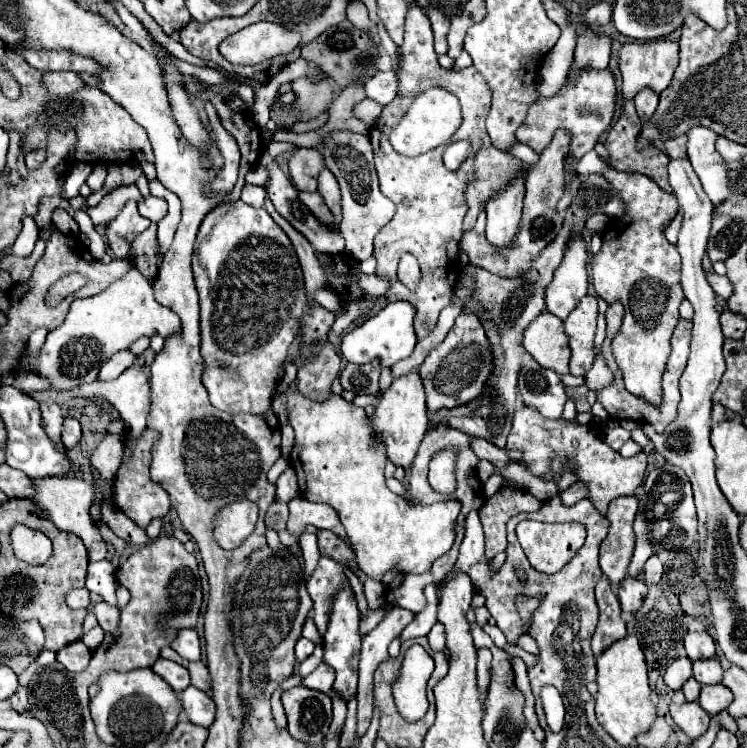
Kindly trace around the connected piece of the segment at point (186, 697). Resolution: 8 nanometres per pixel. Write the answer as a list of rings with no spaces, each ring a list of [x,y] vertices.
[[[188,686],[182,692],[182,708],[186,710],[186,714],[188,714],[192,724],[208,728],[214,722],[216,706],[214,706],[210,694],[206,694],[206,692],[198,690],[198,688]]]

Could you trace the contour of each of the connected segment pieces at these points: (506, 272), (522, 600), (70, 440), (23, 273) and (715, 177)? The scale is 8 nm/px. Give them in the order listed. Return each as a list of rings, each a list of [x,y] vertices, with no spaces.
[[[558,130],[550,146],[540,154],[540,160],[528,168],[522,220],[520,220],[520,228],[512,244],[504,248],[494,248],[492,244],[488,244],[488,240],[484,238],[484,216],[482,214],[480,214],[478,224],[472,230],[464,232],[460,240],[460,248],[470,256],[470,264],[482,266],[500,276],[508,276],[508,278],[518,276],[520,272],[524,272],[524,268],[530,268],[530,262],[558,234],[558,230],[562,228],[562,220],[556,212],[556,204],[564,194],[564,158],[568,154],[568,144],[570,144],[570,136],[564,130]]]
[[[520,594],[516,598],[516,608],[518,608],[518,614],[522,618],[522,630],[528,632],[530,628],[530,620],[532,620],[532,614],[534,610],[540,606],[544,596],[526,596],[526,594]]]
[[[64,418],[64,426],[62,426],[62,440],[66,448],[72,448],[80,442],[82,436],[82,426],[76,418]]]
[[[38,238],[36,248],[34,248],[34,252],[32,252],[28,258],[16,258],[16,260],[14,260],[14,264],[10,266],[10,274],[12,274],[12,278],[14,278],[16,284],[22,284],[22,282],[26,282],[26,280],[30,278],[32,268],[34,268],[36,262],[40,260],[40,256],[44,254],[44,248],[46,248],[46,242]]]
[[[692,126],[688,132],[688,158],[712,204],[720,204],[730,194],[728,168],[714,148],[718,134],[704,126]]]

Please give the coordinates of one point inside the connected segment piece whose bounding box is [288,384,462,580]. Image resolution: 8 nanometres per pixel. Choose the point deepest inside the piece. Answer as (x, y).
(339, 460)

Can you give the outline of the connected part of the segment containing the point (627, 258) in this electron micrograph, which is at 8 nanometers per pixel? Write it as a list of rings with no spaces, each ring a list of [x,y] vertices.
[[[594,150],[584,154],[582,160],[576,162],[574,170],[580,176],[588,176],[588,174],[604,176],[608,184],[616,188],[618,196],[624,202],[624,216],[608,220],[602,232],[602,250],[592,258],[592,284],[594,284],[596,294],[604,298],[606,302],[620,300],[624,304],[624,320],[622,320],[622,328],[612,340],[612,356],[624,374],[626,390],[652,404],[658,404],[660,394],[662,394],[660,380],[662,380],[666,360],[670,356],[670,338],[680,320],[678,306],[684,300],[684,292],[680,286],[680,254],[676,252],[676,246],[670,244],[664,236],[664,228],[674,220],[678,212],[676,198],[672,194],[662,192],[658,184],[644,174],[620,172],[620,170],[610,168]]]

